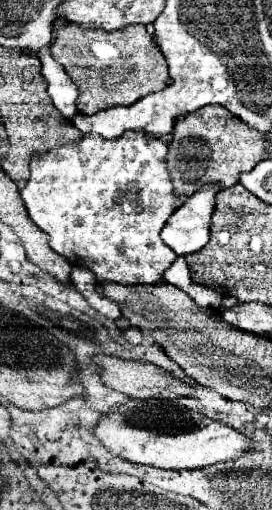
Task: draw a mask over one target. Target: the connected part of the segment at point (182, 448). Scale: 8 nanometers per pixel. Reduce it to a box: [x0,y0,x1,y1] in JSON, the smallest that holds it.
[94,398,250,470]

